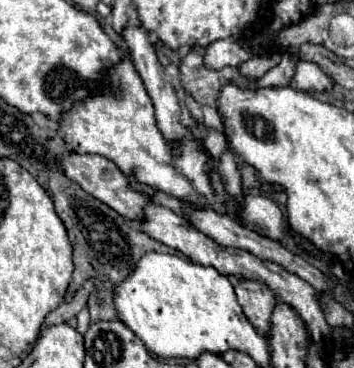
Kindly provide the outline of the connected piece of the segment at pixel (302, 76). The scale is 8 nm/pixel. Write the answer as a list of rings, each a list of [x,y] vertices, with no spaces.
[[[299,59],[295,65],[295,75],[293,81],[295,89],[303,91],[303,93],[311,93],[311,91],[331,91],[335,81],[333,77],[329,77],[317,63],[313,61],[303,61]]]

